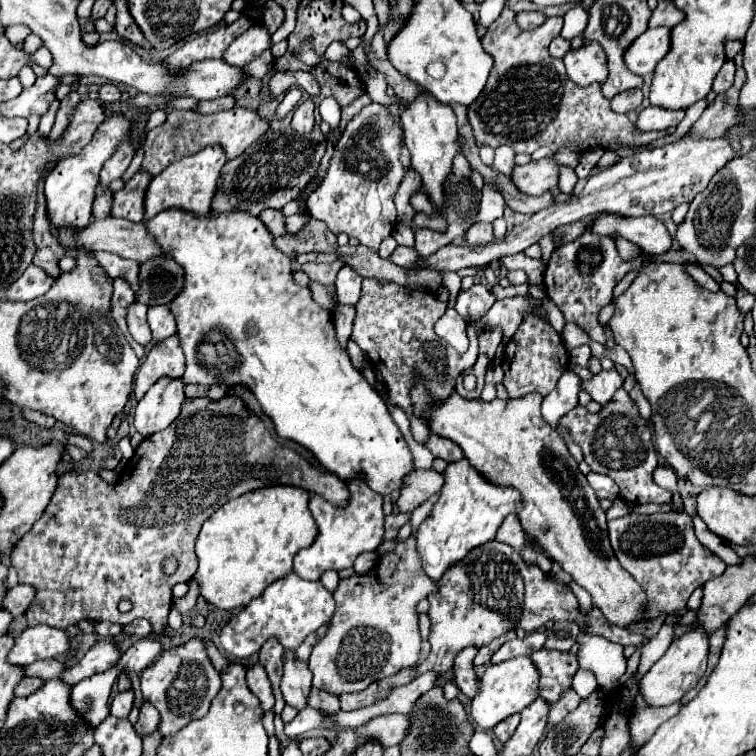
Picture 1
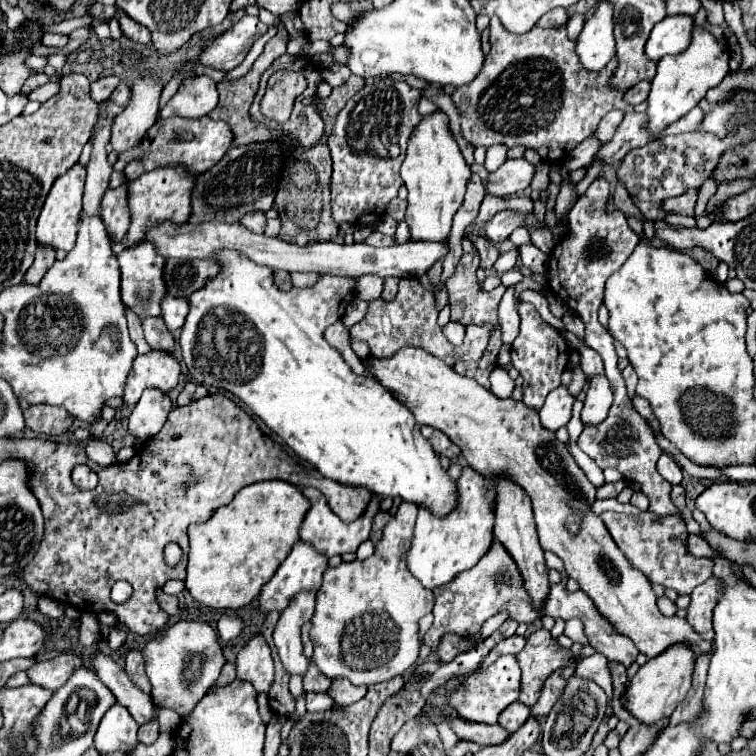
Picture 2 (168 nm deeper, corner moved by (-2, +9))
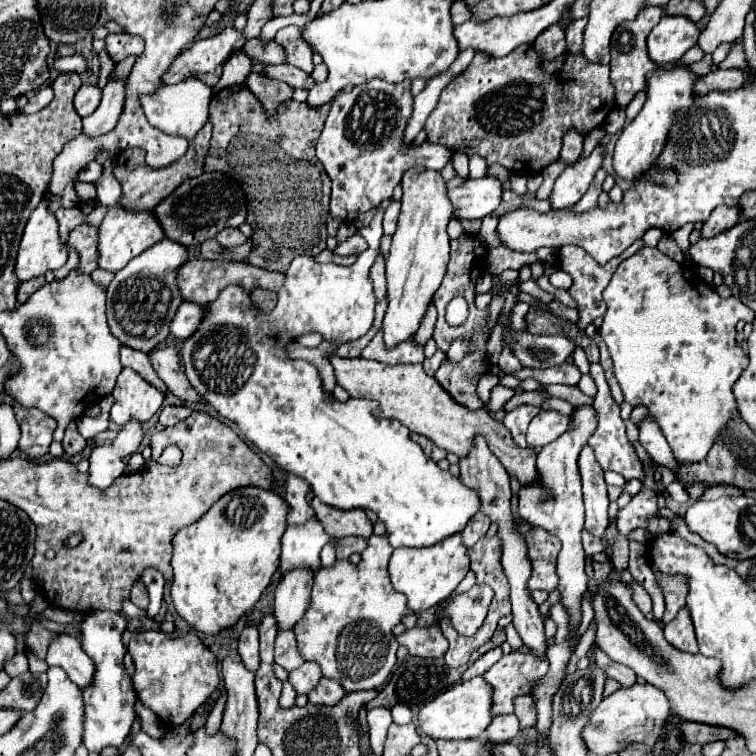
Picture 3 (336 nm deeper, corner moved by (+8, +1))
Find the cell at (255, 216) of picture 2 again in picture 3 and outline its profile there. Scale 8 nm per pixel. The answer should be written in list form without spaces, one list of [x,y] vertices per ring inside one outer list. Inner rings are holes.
[[[226,227],[222,229],[218,235],[216,235],[216,241],[222,245],[222,247],[238,247],[246,241],[246,237],[242,235],[240,229],[234,229],[234,227]]]

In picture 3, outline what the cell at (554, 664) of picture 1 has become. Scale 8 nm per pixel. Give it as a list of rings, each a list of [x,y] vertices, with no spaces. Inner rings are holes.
[[[510,651],[492,665],[484,679],[496,687],[492,715],[514,711],[514,697],[532,693],[534,685],[548,675],[548,659],[538,659],[532,651]]]

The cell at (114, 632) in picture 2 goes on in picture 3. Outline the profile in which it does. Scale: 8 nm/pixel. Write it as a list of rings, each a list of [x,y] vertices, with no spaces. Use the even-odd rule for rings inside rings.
[[[106,610],[88,615],[82,623],[82,647],[86,655],[96,663],[96,683],[82,691],[86,703],[84,745],[88,753],[100,753],[104,747],[122,747],[128,737],[132,719],[136,717],[134,711],[136,691],[122,661],[126,653],[122,643],[124,629],[126,629],[124,615],[116,615]]]

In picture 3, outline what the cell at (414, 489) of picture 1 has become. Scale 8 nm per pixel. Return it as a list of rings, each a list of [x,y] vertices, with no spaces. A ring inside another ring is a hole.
[[[372,535],[358,565],[336,561],[328,569],[320,567],[314,575],[310,607],[294,627],[300,655],[318,663],[322,675],[338,681],[348,693],[380,689],[398,659],[398,641],[392,629],[412,611],[406,595],[394,591],[390,583],[388,559],[392,551],[388,535]]]

